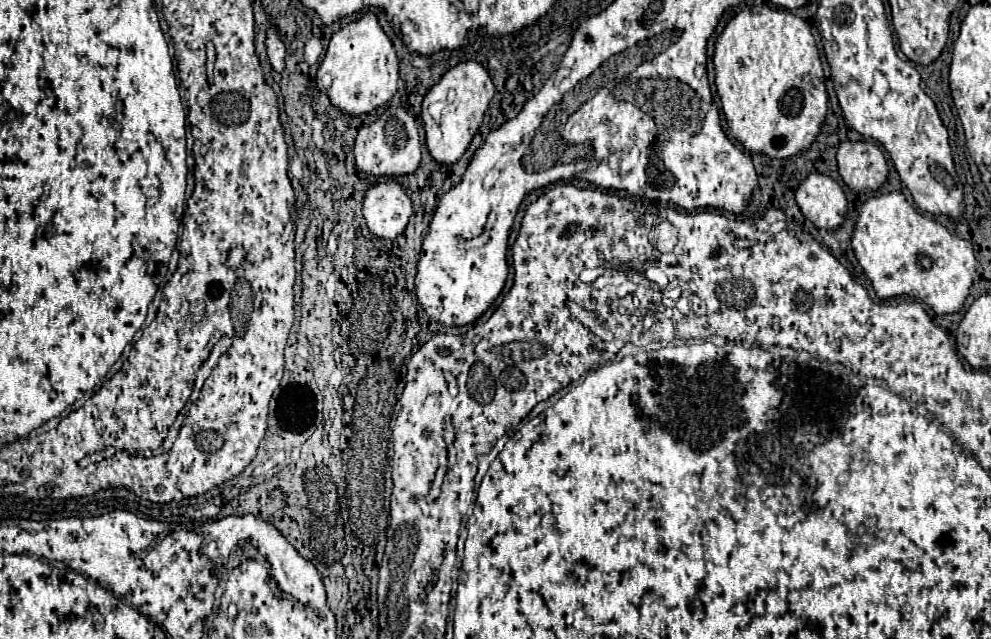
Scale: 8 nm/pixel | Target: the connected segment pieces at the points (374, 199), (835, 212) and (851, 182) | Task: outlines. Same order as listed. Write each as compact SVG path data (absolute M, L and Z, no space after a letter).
M396 180L376 182L368 188L364 196L364 218L376 236L394 240L404 232L410 216L410 196Z
M812 172L800 182L796 190L796 202L802 214L816 228L834 230L846 220L848 202L842 188L830 176L820 172Z
M844 140L838 146L838 172L842 180L856 192L876 192L888 176L888 164L882 150L874 142Z

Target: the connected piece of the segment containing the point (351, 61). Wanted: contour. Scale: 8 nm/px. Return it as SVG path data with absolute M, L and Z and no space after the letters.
M366 12L362 18L340 28L328 44L326 56L318 68L318 76L322 78L330 74L332 84L328 88L328 98L332 104L344 114L368 114L378 106L388 102L398 90L398 56L392 40L380 26L380 20L374 12Z

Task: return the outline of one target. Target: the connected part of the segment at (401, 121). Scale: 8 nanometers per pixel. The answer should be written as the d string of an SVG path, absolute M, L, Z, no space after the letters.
M390 106L374 122L362 126L358 130L358 138L354 144L356 166L362 172L368 172L374 176L380 176L380 174L400 176L400 174L414 172L420 164L420 150L422 150L422 144L418 136L418 124L414 116L408 114L408 110L402 106Z

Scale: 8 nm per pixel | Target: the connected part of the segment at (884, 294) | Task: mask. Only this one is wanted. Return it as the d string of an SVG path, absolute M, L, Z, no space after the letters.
M888 192L868 198L858 208L858 222L852 234L852 250L862 270L870 278L874 292L878 298L894 298L908 296L912 300L928 304L936 314L952 314L958 312L968 296L974 278L974 250L970 240L960 238L944 224L936 222L932 216L918 212L902 192Z

